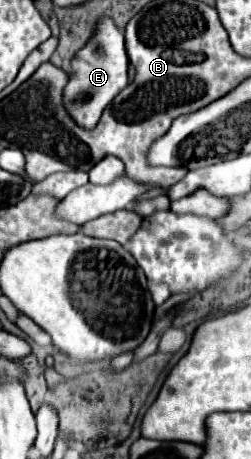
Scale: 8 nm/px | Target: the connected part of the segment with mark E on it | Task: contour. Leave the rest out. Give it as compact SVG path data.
M101 17L97 21L93 37L71 59L69 83L65 85L63 91L63 105L71 115L71 119L83 129L93 129L99 123L103 109L129 83L127 71L129 71L129 59L125 53L123 31L115 25L111 17Z

